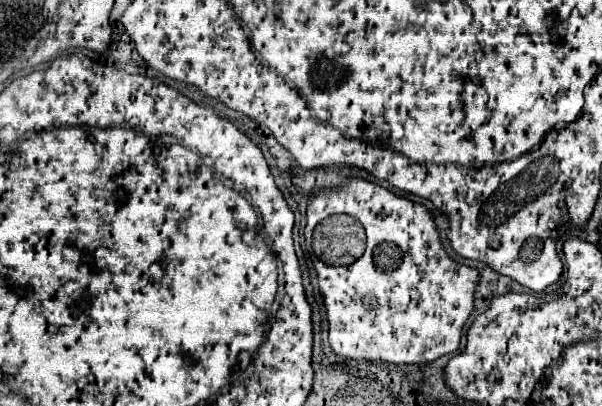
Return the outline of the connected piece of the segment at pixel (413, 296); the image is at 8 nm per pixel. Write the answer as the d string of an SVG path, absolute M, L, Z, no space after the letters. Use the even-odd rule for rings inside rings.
M352 177L338 187L314 189L308 201L304 236L306 249L312 255L318 273L318 285L324 297L324 307L330 323L330 347L336 355L344 359L368 359L368 361L380 359L400 365L400 363L428 363L442 355L458 351L462 329L474 311L478 269L456 263L446 253L438 227L434 223L434 215L422 203L400 197L368 179ZM334 213L346 213L350 217L356 217L366 229L366 251L360 259L356 259L352 265L346 267L330 267L322 263L312 251L312 236L316 225ZM426 285L432 285L430 295L426 295Z

